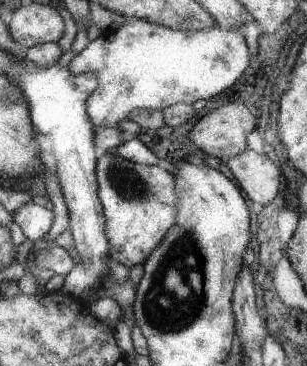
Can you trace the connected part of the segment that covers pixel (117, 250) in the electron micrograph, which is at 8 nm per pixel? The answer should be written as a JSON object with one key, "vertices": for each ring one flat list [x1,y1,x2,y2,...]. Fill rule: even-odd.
{"vertices":[[114,149,98,159,97,181,111,245,109,257,128,270,146,264,168,232,176,227,181,199,175,173,160,164,135,164,120,157]]}

